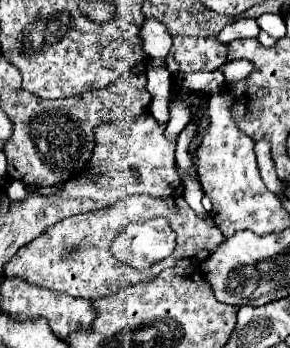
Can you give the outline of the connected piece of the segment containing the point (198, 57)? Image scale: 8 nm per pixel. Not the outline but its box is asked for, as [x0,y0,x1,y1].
[166,36,228,72]

